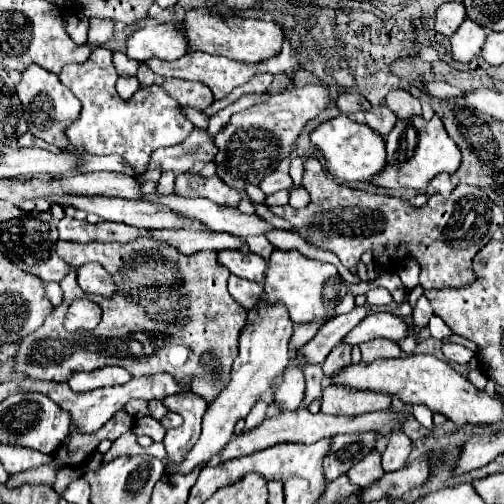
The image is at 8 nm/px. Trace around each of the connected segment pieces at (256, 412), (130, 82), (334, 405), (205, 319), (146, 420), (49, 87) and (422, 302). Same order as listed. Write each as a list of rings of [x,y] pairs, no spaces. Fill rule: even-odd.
[[[258,400],[258,402],[254,404],[254,408],[250,410],[250,414],[246,416],[246,428],[244,428],[244,432],[256,428],[256,426],[266,418],[266,408],[268,408],[268,404],[266,404],[264,400]]]
[[[130,76],[130,78],[118,78],[116,88],[118,88],[120,98],[128,100],[128,98],[138,90],[138,78],[136,78],[136,76]]]
[[[326,386],[321,399],[322,414],[336,416],[356,416],[376,410],[388,410],[390,396],[376,392],[360,392],[360,390],[340,390],[340,386]]]
[[[140,236],[140,238],[136,238],[136,240],[128,242],[128,244],[110,244],[110,242],[76,244],[76,242],[60,242],[60,240],[58,240],[58,242],[56,242],[56,252],[58,252],[58,256],[70,266],[70,272],[60,280],[60,286],[62,286],[62,292],[64,292],[64,300],[62,300],[60,306],[56,306],[56,308],[46,316],[44,324],[42,324],[36,332],[32,332],[32,334],[28,334],[28,336],[24,336],[22,340],[16,342],[16,344],[18,344],[18,352],[16,352],[16,356],[14,356],[14,372],[24,374],[26,378],[46,380],[46,382],[68,382],[68,378],[72,378],[74,372],[90,372],[90,370],[104,368],[104,366],[124,366],[126,370],[130,370],[132,376],[150,376],[150,374],[158,374],[158,372],[168,372],[168,374],[172,374],[174,378],[180,378],[182,382],[192,380],[192,392],[198,394],[198,396],[202,396],[202,398],[206,398],[208,402],[210,402],[212,396],[220,394],[226,387],[226,384],[230,381],[232,362],[234,362],[234,358],[236,358],[238,338],[240,338],[240,330],[242,330],[242,326],[244,326],[246,312],[244,312],[242,306],[236,306],[236,300],[234,300],[234,298],[228,294],[228,290],[226,290],[226,280],[228,280],[228,274],[230,274],[230,272],[218,262],[218,252],[214,252],[214,250],[204,250],[204,252],[196,252],[196,254],[184,256],[178,248],[174,248],[174,246],[170,246],[170,244],[162,244],[160,240],[156,240],[156,238],[152,238],[152,236]],[[86,262],[98,262],[98,264],[102,264],[102,266],[112,274],[112,280],[114,280],[114,284],[116,284],[116,292],[114,292],[112,298],[96,296],[96,294],[90,296],[90,300],[94,300],[94,302],[98,302],[98,304],[102,306],[102,320],[100,320],[100,324],[94,328],[94,332],[72,332],[72,334],[68,334],[68,330],[62,328],[62,320],[64,320],[64,314],[66,314],[66,310],[68,310],[68,306],[70,306],[70,302],[72,302],[74,298],[80,298],[80,296],[86,298],[84,290],[80,290],[80,286],[78,286],[78,282],[76,282],[76,280],[78,280],[76,270],[78,270],[82,264],[86,264]],[[206,352],[214,354],[216,364],[218,364],[218,368],[220,368],[218,374],[210,374],[210,370],[204,368],[204,364],[202,364],[202,354],[206,354]]]
[[[150,416],[138,418],[136,424],[134,424],[134,432],[136,432],[136,436],[142,436],[142,434],[150,436],[154,442],[162,442],[164,434],[166,434],[166,430],[160,426],[160,422],[150,418]]]
[[[30,64],[24,72],[22,72],[22,78],[16,86],[16,92],[18,92],[18,98],[24,106],[24,118],[28,122],[28,128],[30,132],[36,136],[36,138],[42,138],[46,140],[48,144],[54,144],[54,146],[68,146],[68,138],[66,138],[66,128],[78,118],[80,110],[82,110],[82,104],[78,102],[78,98],[62,86],[60,78],[36,64]]]
[[[424,294],[418,299],[416,307],[412,314],[412,323],[415,328],[420,330],[422,327],[429,323],[430,318],[433,316],[433,310],[428,299]]]

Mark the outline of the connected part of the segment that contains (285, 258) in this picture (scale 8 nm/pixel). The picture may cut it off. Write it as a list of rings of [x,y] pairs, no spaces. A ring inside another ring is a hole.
[[[274,250],[268,260],[264,296],[272,306],[284,304],[294,324],[328,322],[330,318],[334,318],[334,308],[346,296],[346,292],[348,286],[332,264],[308,260],[300,252],[286,252],[286,250]]]

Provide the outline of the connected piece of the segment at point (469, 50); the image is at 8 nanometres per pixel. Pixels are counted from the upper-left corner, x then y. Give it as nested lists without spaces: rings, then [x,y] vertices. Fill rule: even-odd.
[[[466,18],[462,26],[456,30],[456,34],[452,34],[450,40],[452,40],[452,56],[458,62],[470,62],[482,50],[486,32],[484,32],[484,26]]]

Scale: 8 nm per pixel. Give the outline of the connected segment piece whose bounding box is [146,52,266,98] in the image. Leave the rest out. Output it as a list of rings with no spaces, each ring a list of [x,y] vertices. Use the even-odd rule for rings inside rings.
[[[192,52],[182,56],[180,60],[174,62],[164,62],[164,60],[148,60],[146,62],[156,74],[160,76],[172,76],[172,78],[184,78],[184,80],[198,80],[204,82],[206,86],[210,86],[210,90],[214,92],[214,98],[224,98],[226,94],[230,94],[236,86],[242,86],[244,82],[248,82],[252,76],[266,72],[264,62],[260,64],[246,64],[240,60],[230,60],[226,56],[214,56],[208,52]]]

